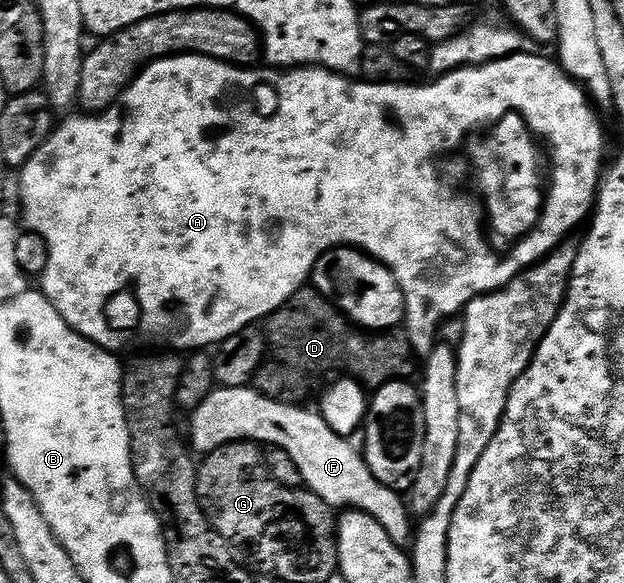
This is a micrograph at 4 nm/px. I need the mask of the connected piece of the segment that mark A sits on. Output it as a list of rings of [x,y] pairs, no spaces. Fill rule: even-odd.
[[[170,55],[167,59],[149,63],[131,81],[118,102],[106,111],[86,113],[81,116],[83,119],[70,119],[67,123],[59,122],[46,138],[46,143],[40,145],[34,156],[20,168],[22,215],[40,238],[50,242],[50,256],[42,271],[40,290],[76,333],[91,339],[105,351],[134,353],[139,349],[169,349],[174,353],[198,353],[240,333],[240,329],[269,320],[297,291],[311,282],[314,266],[324,253],[333,247],[356,247],[377,263],[384,264],[392,277],[396,277],[406,302],[405,333],[414,347],[415,356],[425,357],[436,345],[434,334],[439,334],[443,324],[465,312],[466,306],[476,297],[509,285],[517,275],[561,247],[582,222],[583,226],[591,218],[596,188],[603,178],[604,164],[607,162],[606,131],[602,128],[602,119],[597,115],[599,112],[595,104],[582,84],[574,82],[553,58],[545,59],[544,55],[509,55],[491,63],[459,67],[430,81],[434,83],[357,83],[357,78],[340,75],[336,71],[325,71],[322,67],[282,70],[262,65],[251,69],[211,61],[206,55]],[[511,113],[520,115],[535,136],[545,146],[546,143],[550,146],[548,159],[554,164],[548,167],[548,186],[544,191],[544,202],[540,208],[542,216],[538,224],[527,233],[526,239],[518,239],[505,252],[507,255],[503,259],[497,259],[494,256],[495,248],[484,234],[484,215],[479,204],[446,187],[434,159],[456,150],[465,141],[469,131],[489,129]]]

